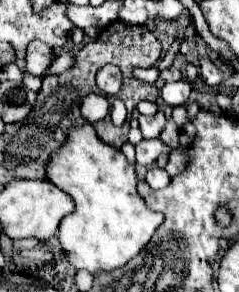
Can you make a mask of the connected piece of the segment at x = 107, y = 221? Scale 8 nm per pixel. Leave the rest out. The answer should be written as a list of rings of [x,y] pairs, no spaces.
[[[91,124],[75,126],[69,130],[65,146],[57,150],[47,164],[47,180],[53,182],[57,188],[65,190],[75,202],[75,212],[65,216],[59,224],[59,242],[65,250],[67,260],[75,266],[75,270],[87,270],[89,274],[95,276],[99,272],[113,272],[125,266],[149,244],[151,236],[165,220],[163,212],[149,210],[143,198],[137,194],[135,166],[125,160],[121,150],[101,142]]]

